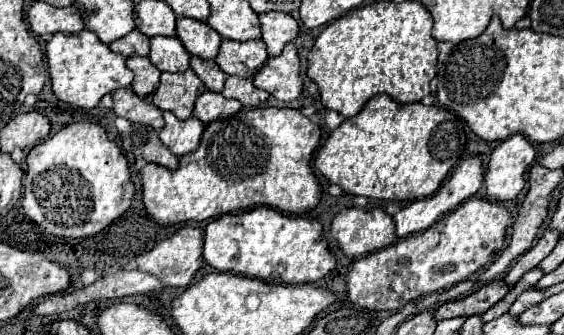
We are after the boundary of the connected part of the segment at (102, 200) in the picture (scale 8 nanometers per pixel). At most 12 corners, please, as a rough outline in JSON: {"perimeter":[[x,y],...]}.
{"perimeter":[[91,121],[27,155],[27,217],[91,237],[131,207],[127,157]]}

